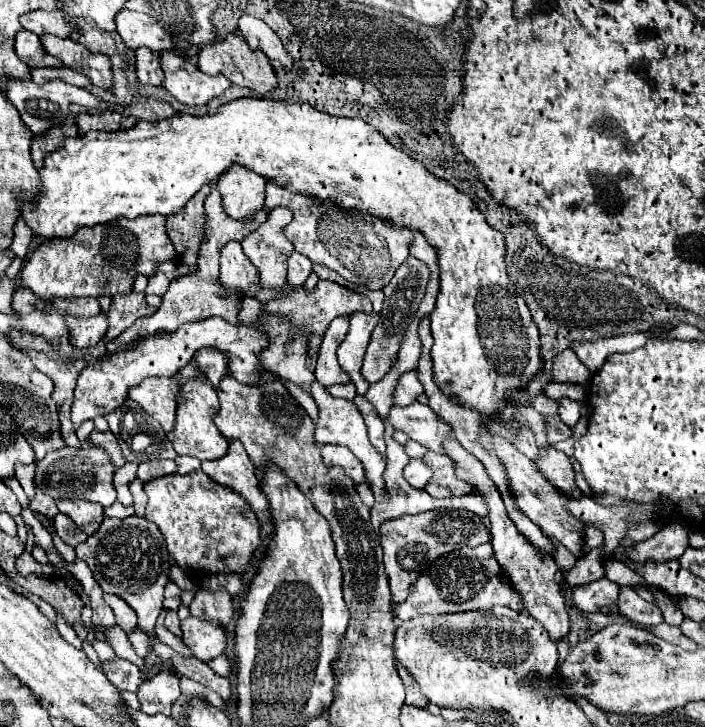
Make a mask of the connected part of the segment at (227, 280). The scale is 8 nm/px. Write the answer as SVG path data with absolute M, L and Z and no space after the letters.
M231 241L221 247L221 261L219 261L219 283L225 289L235 291L241 297L255 295L259 289L259 273L257 267L241 251L241 243Z

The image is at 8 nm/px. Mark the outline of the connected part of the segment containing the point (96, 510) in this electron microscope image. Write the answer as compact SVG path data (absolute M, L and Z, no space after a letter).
M57 499L59 511L75 521L75 525L87 535L95 533L103 521L103 507L83 499Z

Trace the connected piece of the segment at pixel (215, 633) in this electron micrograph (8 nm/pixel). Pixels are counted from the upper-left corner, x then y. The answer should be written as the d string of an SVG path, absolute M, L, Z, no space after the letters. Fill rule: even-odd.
M187 617L185 621L181 621L181 631L183 631L183 643L199 661L207 663L223 655L225 631L219 625L213 625L197 617Z

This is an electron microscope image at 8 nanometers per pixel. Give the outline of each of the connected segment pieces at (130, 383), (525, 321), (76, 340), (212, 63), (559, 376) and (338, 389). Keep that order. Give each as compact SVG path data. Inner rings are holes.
M211 317L195 323L181 325L175 329L175 333L153 333L151 337L143 337L143 341L135 343L129 349L123 349L115 355L109 355L95 365L87 365L77 381L75 389L75 401L71 407L71 421L75 427L79 427L85 419L95 419L101 415L111 413L127 399L127 389L139 385L147 377L171 377L179 371L179 367L185 367L191 357L203 349L211 347L217 351L223 351L229 357L229 375L233 375L239 383L245 385L257 385L261 379L261 371L265 373L263 365L259 363L257 353L267 345L265 337L259 337L257 329L241 327L241 325L229 325L221 317Z
M243 97L221 105L215 115L173 115L171 119L157 123L139 121L127 131L89 131L83 137L67 139L63 149L47 155L45 167L39 169L41 193L23 205L21 215L27 225L45 239L71 237L83 225L111 223L119 217L167 217L181 211L205 183L217 181L231 165L261 173L267 181L315 201L331 201L345 211L355 209L369 213L381 217L391 227L407 227L425 235L427 243L435 247L439 259L441 289L429 321L433 333L433 375L443 393L455 395L465 407L475 407L485 417L493 417L499 403L507 403L505 397L525 385L543 367L537 325L507 277L503 235L485 223L485 217L469 195L427 173L419 161L411 159L401 149L395 149L363 119L331 117L307 103L289 105L285 101Z
M99 313L87 319L77 319L73 315L67 315L65 325L69 329L69 343L77 349L87 349L97 345L107 333L107 315Z
M233 33L233 35L227 35L225 41L215 41L215 43L209 43L205 45L201 51L199 51L199 69L207 75L223 75L227 77L233 85L237 87L247 87L259 95L265 95L269 91L273 91L277 87L277 77L275 77L275 71L269 63L269 59L265 57L265 53L251 53L249 45L243 41L241 35Z
M565 349L555 357L551 373L553 381L569 381L579 385L587 385L591 379L589 369L583 369L583 363L575 357L575 353L571 353L571 349Z
M347 383L347 385L333 385L333 387L329 387L329 393L335 395L335 397L353 399L355 397L355 385L351 385L351 383Z

